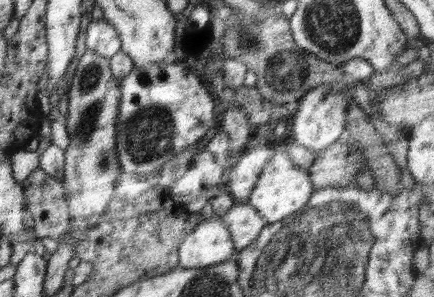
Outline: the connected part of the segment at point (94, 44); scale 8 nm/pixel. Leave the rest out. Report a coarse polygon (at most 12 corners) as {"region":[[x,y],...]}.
{"region":[[91,20],[85,33],[87,50],[113,57],[121,49],[117,30]]}

